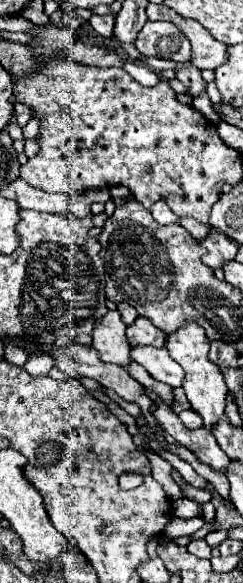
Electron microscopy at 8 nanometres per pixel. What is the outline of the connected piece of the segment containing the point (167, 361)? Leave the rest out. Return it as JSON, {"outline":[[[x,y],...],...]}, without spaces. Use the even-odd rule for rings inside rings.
{"outline":[[[133,347],[131,359],[137,361],[147,369],[147,373],[171,387],[181,387],[183,383],[183,369],[171,359],[165,347]]]}

